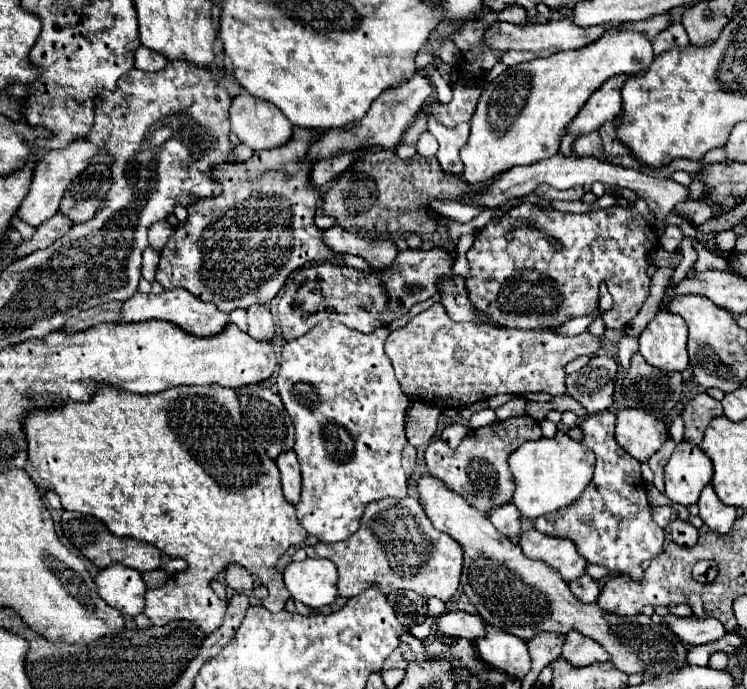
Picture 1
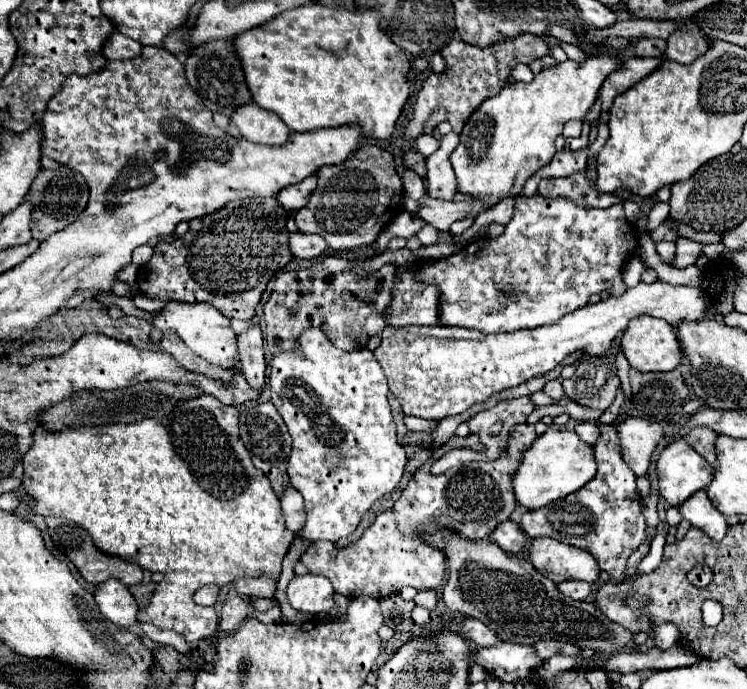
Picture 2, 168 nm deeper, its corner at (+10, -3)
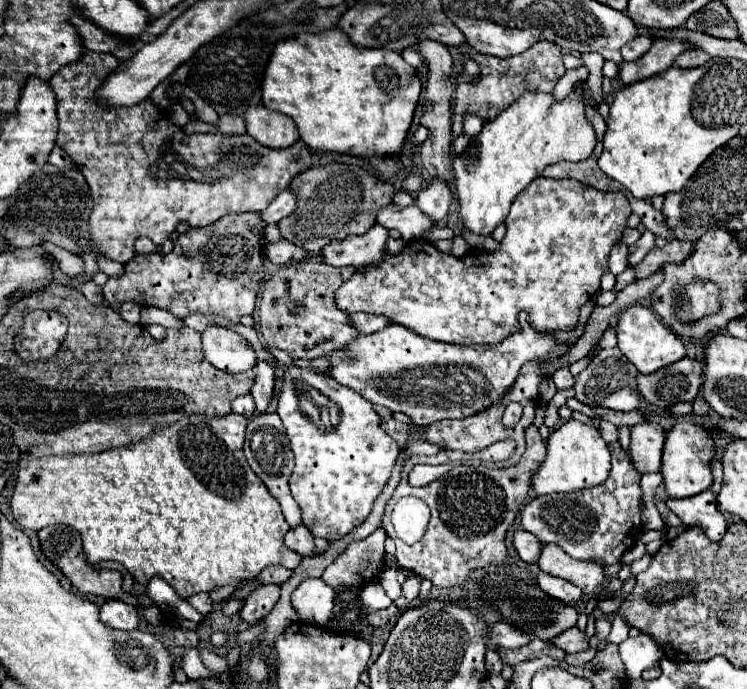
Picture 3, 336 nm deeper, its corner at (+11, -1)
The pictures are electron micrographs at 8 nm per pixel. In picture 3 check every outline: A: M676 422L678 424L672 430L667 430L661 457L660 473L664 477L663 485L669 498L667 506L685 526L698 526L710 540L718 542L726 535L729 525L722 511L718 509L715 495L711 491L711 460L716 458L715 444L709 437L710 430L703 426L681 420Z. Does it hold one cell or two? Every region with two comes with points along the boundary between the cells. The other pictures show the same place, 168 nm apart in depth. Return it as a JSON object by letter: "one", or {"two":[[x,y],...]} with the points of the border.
{"A":{"two":[[710,489],[708,488],[688,497],[669,499]]}}

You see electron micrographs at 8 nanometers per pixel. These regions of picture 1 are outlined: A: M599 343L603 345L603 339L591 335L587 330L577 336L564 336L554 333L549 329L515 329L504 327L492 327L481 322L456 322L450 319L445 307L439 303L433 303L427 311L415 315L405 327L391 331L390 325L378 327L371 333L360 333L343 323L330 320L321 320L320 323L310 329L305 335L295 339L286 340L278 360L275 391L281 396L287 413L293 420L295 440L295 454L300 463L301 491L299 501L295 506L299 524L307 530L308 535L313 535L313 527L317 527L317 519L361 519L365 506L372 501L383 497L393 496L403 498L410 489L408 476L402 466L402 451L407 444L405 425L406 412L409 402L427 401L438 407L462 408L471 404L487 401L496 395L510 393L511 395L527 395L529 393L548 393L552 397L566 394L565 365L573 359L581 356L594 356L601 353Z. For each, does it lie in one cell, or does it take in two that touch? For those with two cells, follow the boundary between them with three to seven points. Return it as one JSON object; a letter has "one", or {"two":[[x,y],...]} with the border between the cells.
{"A":{"two":[[391,331],[384,340],[383,349],[390,361],[399,386],[410,401]]}}

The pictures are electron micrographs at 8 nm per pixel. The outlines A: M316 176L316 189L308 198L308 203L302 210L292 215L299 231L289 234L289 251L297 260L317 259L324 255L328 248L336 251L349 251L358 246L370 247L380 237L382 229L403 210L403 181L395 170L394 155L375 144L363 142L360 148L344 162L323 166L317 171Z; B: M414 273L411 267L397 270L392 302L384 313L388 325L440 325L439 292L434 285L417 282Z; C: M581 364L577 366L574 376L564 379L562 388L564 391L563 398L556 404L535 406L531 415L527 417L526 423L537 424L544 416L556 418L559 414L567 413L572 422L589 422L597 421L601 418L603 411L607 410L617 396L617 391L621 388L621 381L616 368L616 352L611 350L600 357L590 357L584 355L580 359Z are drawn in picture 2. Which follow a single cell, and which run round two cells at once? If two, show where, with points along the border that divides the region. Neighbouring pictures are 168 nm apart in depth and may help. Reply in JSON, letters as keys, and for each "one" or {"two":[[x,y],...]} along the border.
{"A":{"two":[[298,231],[317,233],[328,247]]},"B":"one","C":{"two":[[564,395],[587,407],[603,410]]}}

